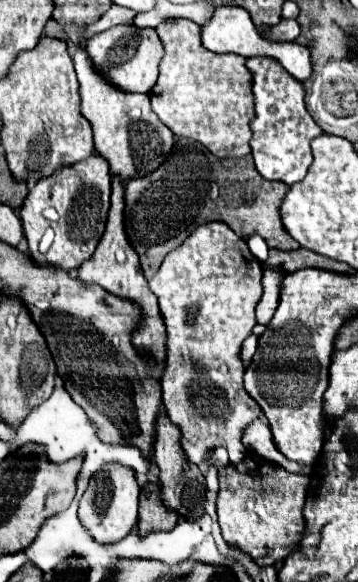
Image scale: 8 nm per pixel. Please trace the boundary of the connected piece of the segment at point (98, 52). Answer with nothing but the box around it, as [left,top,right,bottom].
[84,25,164,93]

